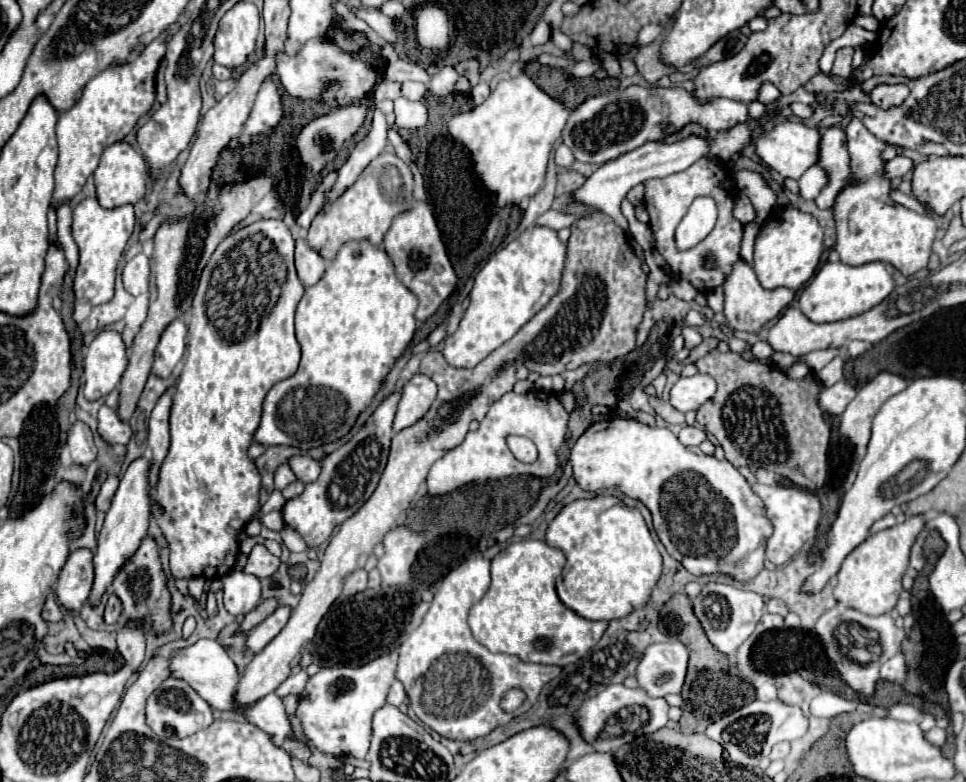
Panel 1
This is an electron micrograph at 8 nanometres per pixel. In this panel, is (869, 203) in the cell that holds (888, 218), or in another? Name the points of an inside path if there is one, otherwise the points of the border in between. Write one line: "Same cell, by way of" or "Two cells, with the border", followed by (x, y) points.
Same cell, by way of (877, 212)

